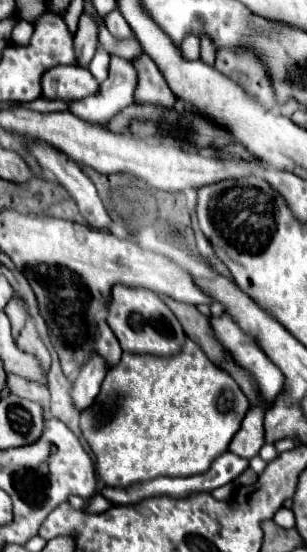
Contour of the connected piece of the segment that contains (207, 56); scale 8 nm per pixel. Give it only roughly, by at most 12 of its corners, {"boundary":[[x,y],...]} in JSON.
{"boundary":[[207,38],[201,40],[201,60],[215,62],[215,48]]}

